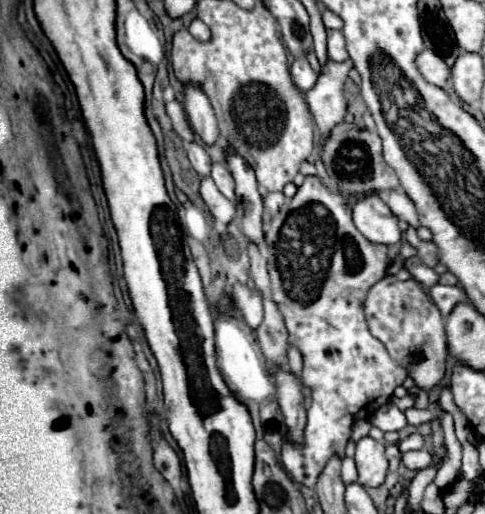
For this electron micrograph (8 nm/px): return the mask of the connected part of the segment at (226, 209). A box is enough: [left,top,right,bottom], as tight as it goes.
[201,177,235,225]

